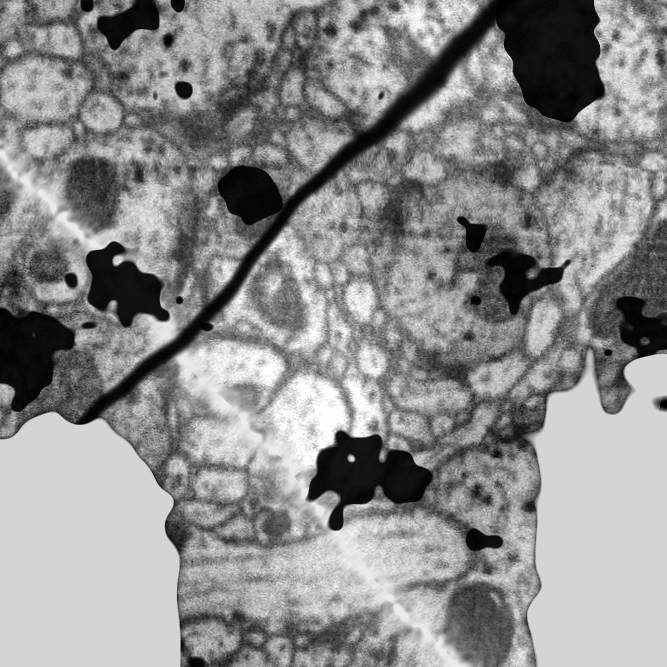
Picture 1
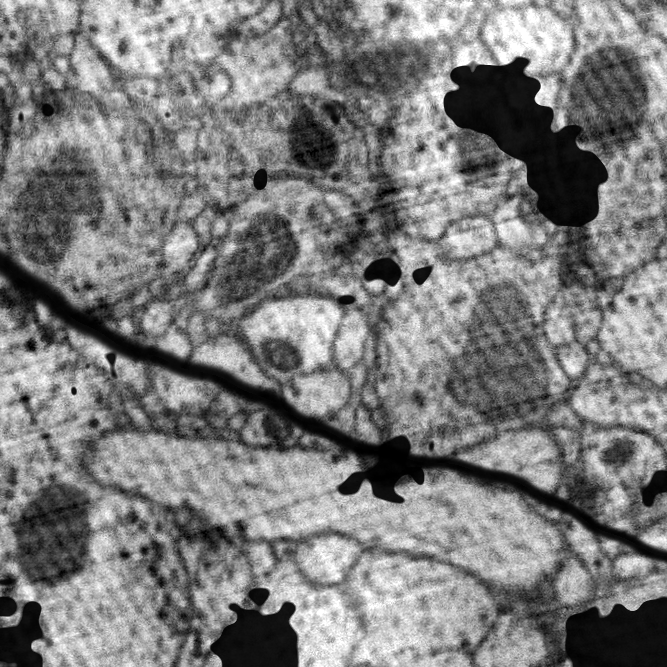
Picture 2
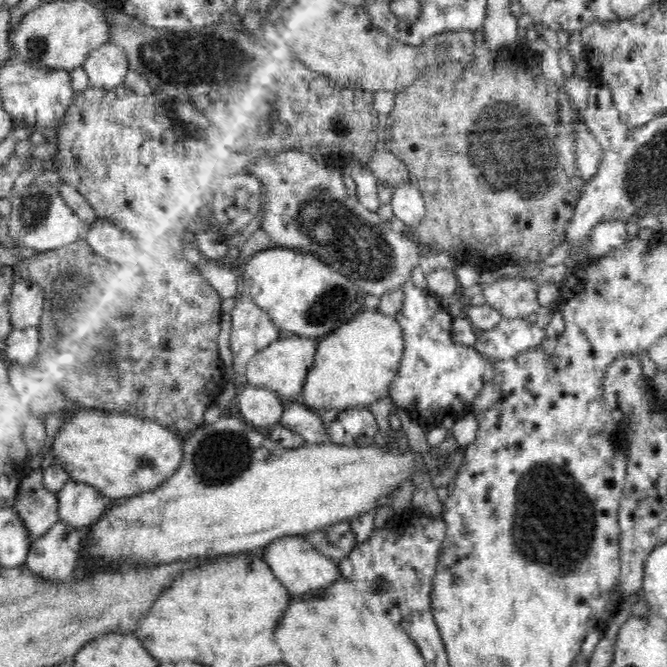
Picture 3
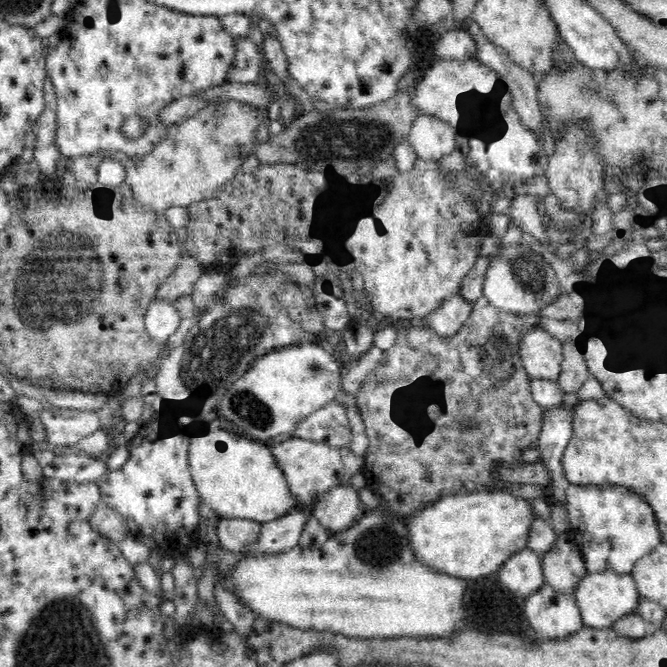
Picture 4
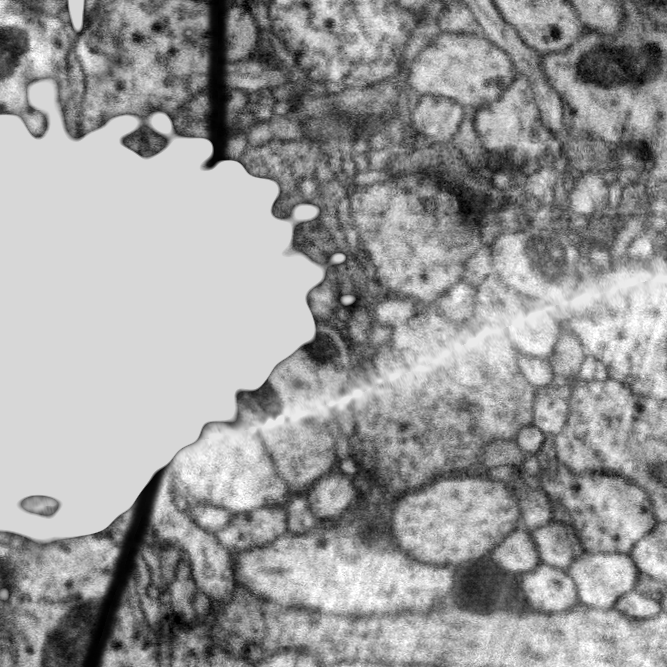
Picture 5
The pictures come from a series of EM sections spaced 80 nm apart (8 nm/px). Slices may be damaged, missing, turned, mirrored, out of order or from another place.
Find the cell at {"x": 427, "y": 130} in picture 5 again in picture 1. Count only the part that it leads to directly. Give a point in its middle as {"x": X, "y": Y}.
{"x": 102, "y": 113}

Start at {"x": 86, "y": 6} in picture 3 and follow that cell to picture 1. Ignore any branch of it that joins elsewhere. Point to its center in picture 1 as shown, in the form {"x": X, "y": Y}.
{"x": 35, "y": 90}

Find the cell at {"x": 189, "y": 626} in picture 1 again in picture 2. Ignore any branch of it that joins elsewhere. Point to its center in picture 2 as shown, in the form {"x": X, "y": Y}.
{"x": 327, "y": 558}

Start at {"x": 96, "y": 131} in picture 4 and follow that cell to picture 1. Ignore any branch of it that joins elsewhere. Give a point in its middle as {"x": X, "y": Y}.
{"x": 398, "y": 60}

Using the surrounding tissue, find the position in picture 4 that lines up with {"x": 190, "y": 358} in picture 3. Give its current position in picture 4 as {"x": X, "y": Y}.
{"x": 399, "y": 448}

